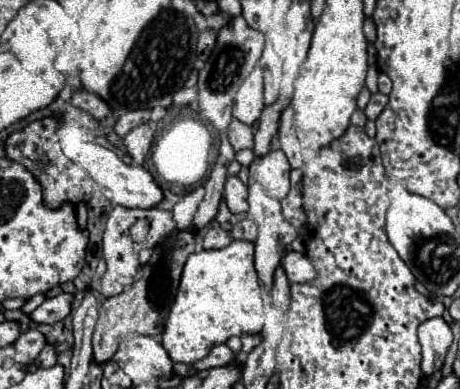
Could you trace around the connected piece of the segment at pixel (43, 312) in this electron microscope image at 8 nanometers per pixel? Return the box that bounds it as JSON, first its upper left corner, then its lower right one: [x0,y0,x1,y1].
[31,294,73,324]

